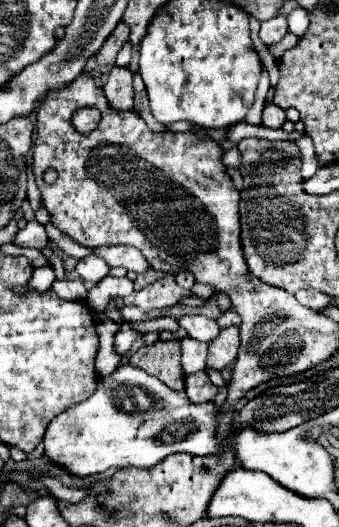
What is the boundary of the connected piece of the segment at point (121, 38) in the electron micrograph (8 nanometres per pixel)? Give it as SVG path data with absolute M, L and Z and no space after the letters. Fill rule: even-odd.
M120 23L120 25L116 27L116 31L104 41L102 49L96 53L96 61L98 61L100 65L112 63L112 61L116 59L118 51L122 49L122 45L128 41L128 37L130 37L130 27L124 25L124 23Z

